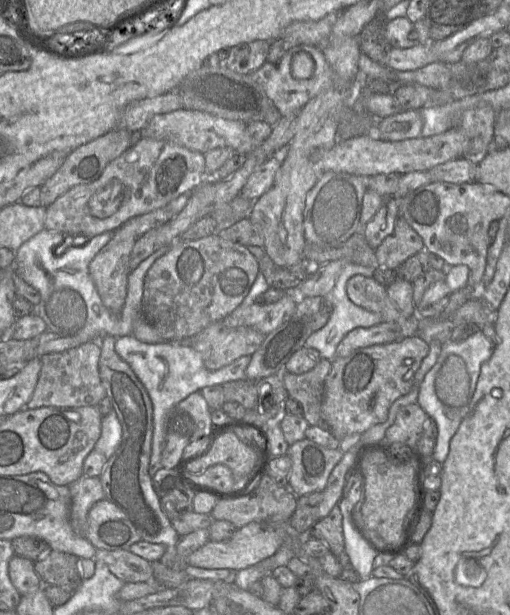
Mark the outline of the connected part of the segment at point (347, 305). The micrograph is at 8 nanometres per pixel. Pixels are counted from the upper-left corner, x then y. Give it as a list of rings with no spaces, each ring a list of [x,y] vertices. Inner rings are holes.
[[[349,262],[344,266],[332,291],[328,296],[324,297],[325,304],[329,304],[332,307],[332,313],[328,319],[328,322],[307,338],[305,342],[306,347],[317,349],[321,358],[333,360],[335,358],[335,352],[338,344],[351,330],[358,327],[370,327],[383,321],[379,314],[368,311],[353,303],[346,291],[346,285],[349,278],[354,275],[363,275],[374,278],[374,270],[375,268],[373,267],[360,265],[353,262]]]

